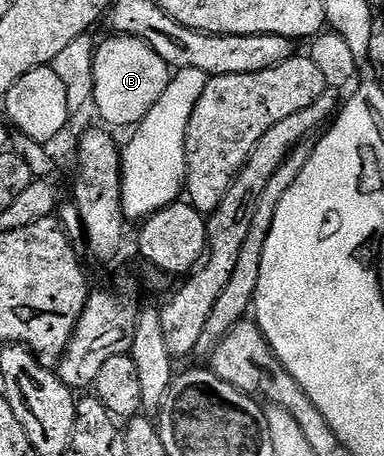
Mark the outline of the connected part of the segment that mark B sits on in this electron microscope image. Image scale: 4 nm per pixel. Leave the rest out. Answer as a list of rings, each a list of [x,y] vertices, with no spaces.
[[[126,34],[109,36],[105,43],[97,46],[95,52],[92,105],[97,106],[106,127],[136,127],[166,91],[170,77],[171,67],[142,38],[132,38]]]

